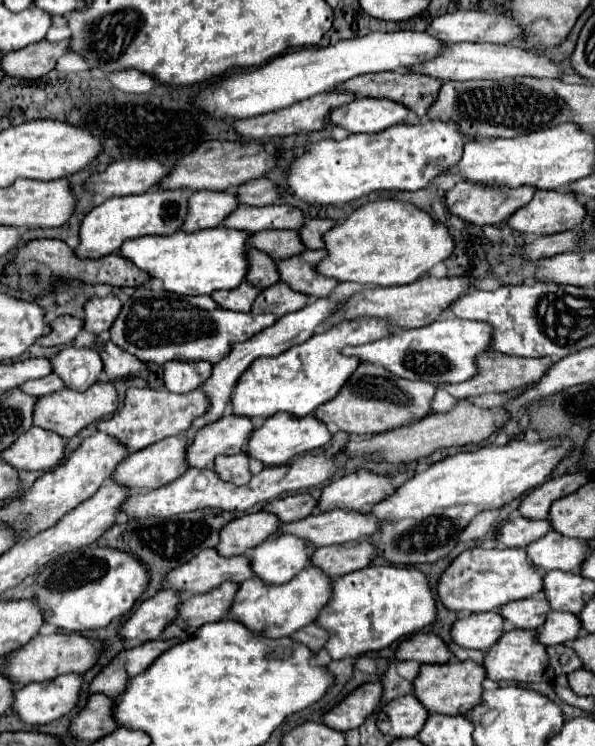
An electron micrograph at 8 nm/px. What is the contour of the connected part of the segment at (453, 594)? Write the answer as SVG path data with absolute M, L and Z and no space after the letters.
M469 548L461 552L451 566L443 572L441 582L437 584L437 592L445 608L455 612L489 612L497 610L513 600L523 600L529 596L537 596L543 590L543 574L531 562L527 562L527 552L523 548Z

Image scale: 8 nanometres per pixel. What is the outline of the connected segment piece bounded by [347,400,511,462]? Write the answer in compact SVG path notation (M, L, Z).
M459 400L459 404L447 412L447 414L431 414L425 416L421 422L411 424L411 426L401 426L383 434L375 434L369 440L363 442L349 442L347 452L351 456L365 456L371 452L381 452L381 456L387 462L403 462L403 460L415 460L421 456L429 456L439 448L449 448L449 446L465 446L465 444L481 444L487 440L499 426L503 426L511 416L503 408L493 408L493 410L483 410L467 400Z

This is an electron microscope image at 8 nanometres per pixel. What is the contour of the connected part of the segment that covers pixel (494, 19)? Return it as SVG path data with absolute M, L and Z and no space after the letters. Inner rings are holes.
M457 10L433 18L425 30L429 36L445 42L491 42L491 44L509 44L521 36L515 22L501 12L483 12L483 10Z

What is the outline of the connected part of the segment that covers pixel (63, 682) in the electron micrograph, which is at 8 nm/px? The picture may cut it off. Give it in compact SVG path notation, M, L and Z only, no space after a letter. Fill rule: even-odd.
M63 674L45 682L31 682L15 690L13 712L27 724L49 724L69 714L77 702L83 686L81 674Z

